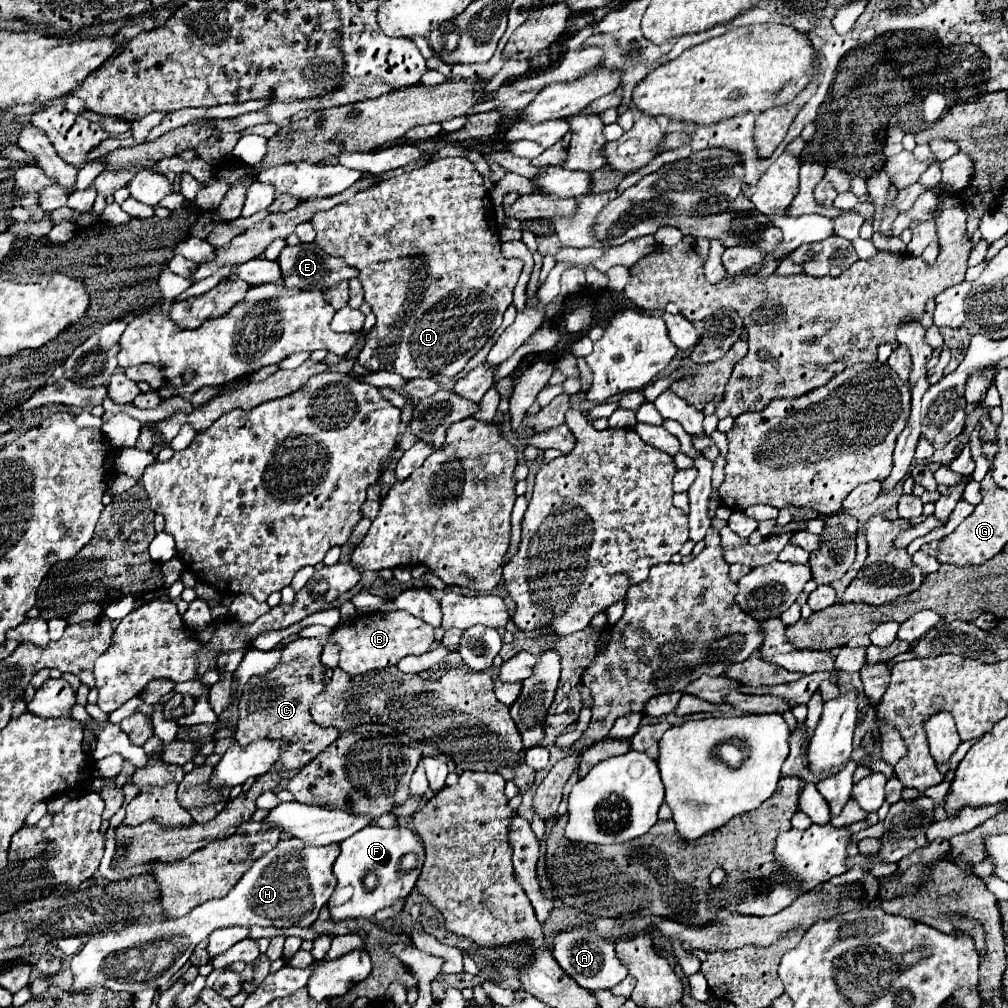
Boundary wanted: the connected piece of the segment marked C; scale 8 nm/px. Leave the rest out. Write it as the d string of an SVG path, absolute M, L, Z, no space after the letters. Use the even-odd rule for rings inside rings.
M316 638L292 640L290 644L284 646L280 664L262 678L262 684L266 686L260 688L258 694L254 688L248 686L242 690L242 696L240 696L240 704L238 704L240 718L236 726L236 742L246 746L254 742L256 738L292 740L292 744L288 746L288 752L284 752L284 756L280 756L278 760L278 766L282 768L282 772L300 770L340 736L336 728L318 726L308 712L312 698L318 696L320 688L324 688L320 686L320 680L324 680L322 676L326 668L320 662L320 654L322 654L322 644Z

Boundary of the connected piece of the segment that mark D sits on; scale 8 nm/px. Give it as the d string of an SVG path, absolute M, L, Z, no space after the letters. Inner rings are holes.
M440 158L434 160L430 164L426 164L424 168L406 172L402 176L396 178L388 178L382 180L380 184L358 192L354 198L340 202L338 206L334 206L332 210L320 212L312 218L312 226L316 230L316 240L320 244L320 248L330 254L330 256L338 256L342 260L346 260L346 264L352 264L354 268L360 270L360 282L364 286L364 300L372 306L372 312L376 314L376 326L366 334L366 344L358 356L358 364L370 372L376 370L388 370L394 374L400 374L404 380L414 380L414 378L432 378L436 374L442 376L456 376L466 362L486 344L486 340L498 330L500 322L502 322L502 314L504 310L510 306L512 302L512 292L514 286L518 282L518 276L522 272L524 262L518 258L504 258L500 254L500 230L496 224L496 216L494 216L494 204L482 184L482 176L474 170L472 162L466 158ZM406 248L414 248L416 254L408 256Z

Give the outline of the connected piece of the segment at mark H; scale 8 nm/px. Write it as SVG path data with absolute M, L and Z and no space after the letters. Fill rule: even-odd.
M280 840L274 850L254 862L254 866L240 878L228 896L208 900L182 918L152 924L132 924L116 932L108 930L92 936L70 962L70 970L74 970L72 992L86 992L98 986L128 994L136 994L146 988L158 990L188 962L194 948L216 928L312 926L320 908L326 906L338 884L336 876L332 874L338 854L340 844L308 846L302 840Z

